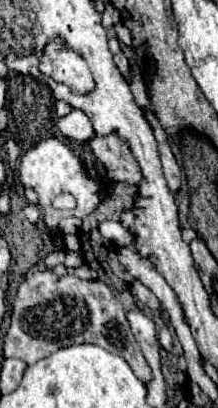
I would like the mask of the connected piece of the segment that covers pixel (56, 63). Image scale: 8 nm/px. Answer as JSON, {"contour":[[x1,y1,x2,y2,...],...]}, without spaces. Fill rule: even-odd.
{"contour":[[49,43,47,51,39,61,41,73,53,77,59,83,67,83,73,91,91,91,93,79,87,63,75,55,75,51,67,51,61,43]]}

